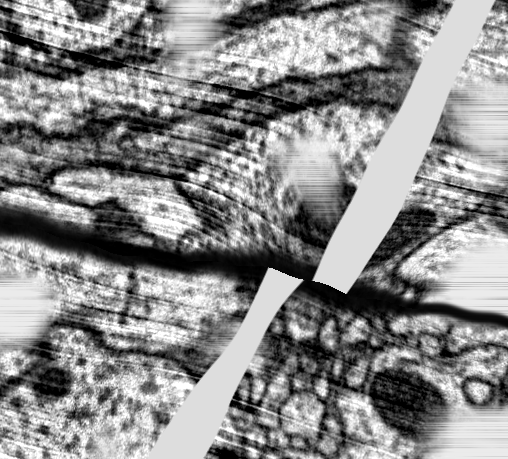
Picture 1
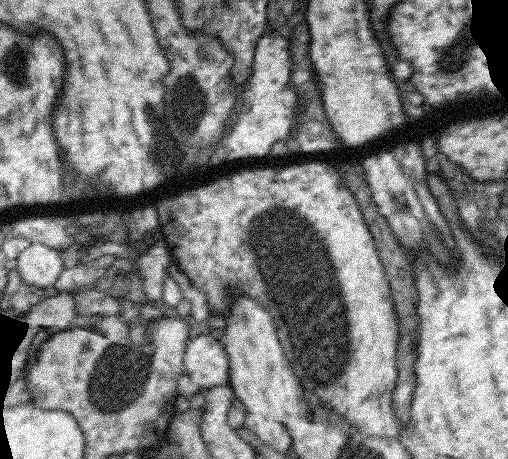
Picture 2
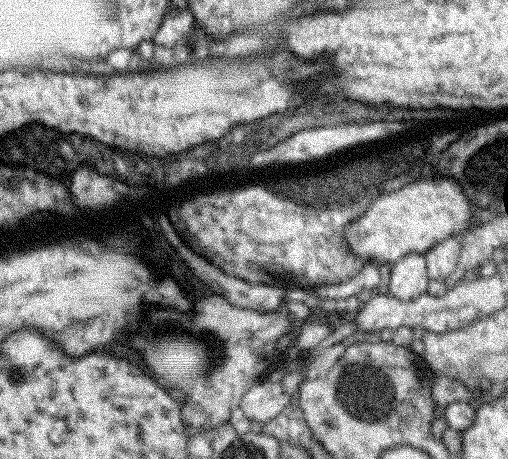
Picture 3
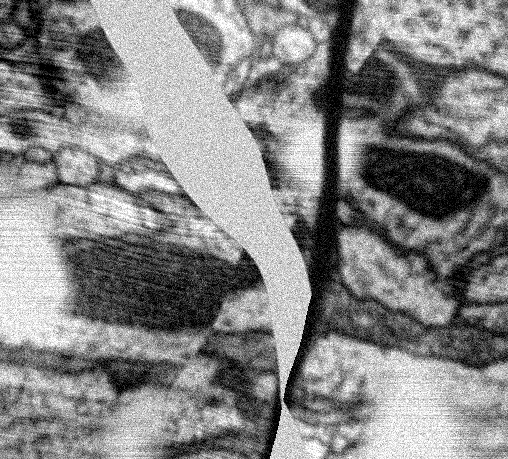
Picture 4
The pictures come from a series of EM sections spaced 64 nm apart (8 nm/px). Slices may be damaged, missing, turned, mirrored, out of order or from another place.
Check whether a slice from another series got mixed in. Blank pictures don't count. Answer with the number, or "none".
none

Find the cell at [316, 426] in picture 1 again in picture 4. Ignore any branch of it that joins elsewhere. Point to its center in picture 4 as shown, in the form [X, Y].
[291, 43]

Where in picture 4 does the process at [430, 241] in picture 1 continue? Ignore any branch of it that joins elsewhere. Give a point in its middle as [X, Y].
[72, 211]

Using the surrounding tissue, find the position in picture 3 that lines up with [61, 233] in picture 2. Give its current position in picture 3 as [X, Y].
[239, 377]

